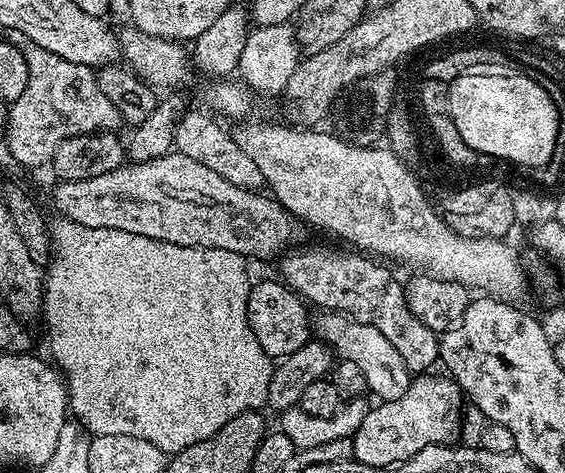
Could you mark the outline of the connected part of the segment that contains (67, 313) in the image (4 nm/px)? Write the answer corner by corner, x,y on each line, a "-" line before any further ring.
58,220
57,226
52,226
51,256
47,261
47,268
44,270
45,279
45,300
43,302
43,322
49,328
49,353
52,364
56,366
69,391
69,409
90,429
93,435
135,435
135,439
145,439
147,443
153,443
155,447
159,447
166,455
180,453
181,450
191,447
200,441
206,441
208,437
214,437
220,429
231,419
235,419
235,415
245,413
249,409
260,410
266,404
268,399
268,383
271,381
274,362
263,351
263,347
259,347
259,339
255,339
255,335
249,326
247,319
247,299
251,288
251,280
249,281
249,269
246,258
240,257
235,251
223,251
222,249
196,249
195,247
183,247
175,243
163,243
159,239
147,239
143,235
131,235
127,231
111,231
110,229
92,229
91,227
83,227
74,221

